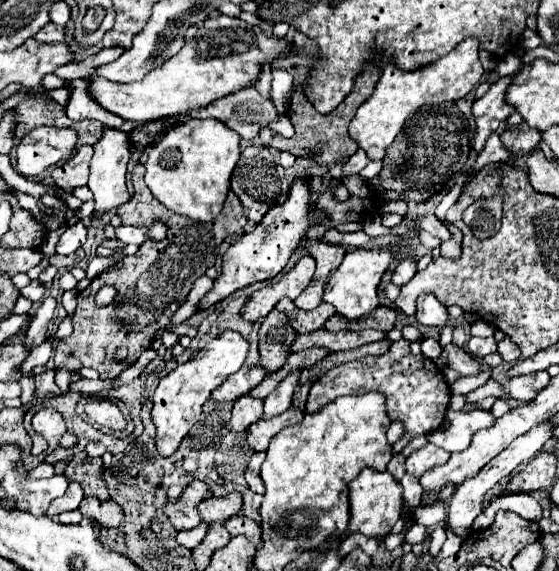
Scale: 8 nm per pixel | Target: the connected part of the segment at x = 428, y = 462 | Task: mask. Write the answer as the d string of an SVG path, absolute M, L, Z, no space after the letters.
M427 443L423 448L415 450L409 458L407 458L407 472L415 474L417 478L421 478L421 474L425 470L431 470L435 466L445 464L449 459L450 454L440 447L431 443Z

